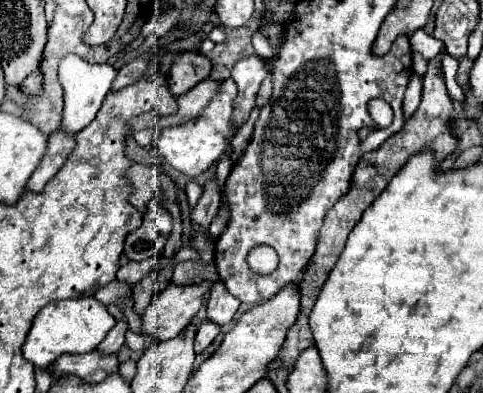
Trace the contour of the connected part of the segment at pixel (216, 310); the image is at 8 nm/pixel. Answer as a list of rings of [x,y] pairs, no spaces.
[[[219,280],[215,282],[215,286],[211,288],[211,298],[207,302],[207,318],[219,326],[225,326],[233,320],[237,308],[239,308],[239,300],[235,296],[231,296],[225,288],[225,284]]]

